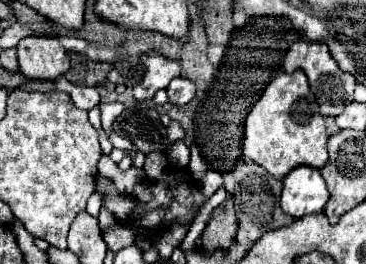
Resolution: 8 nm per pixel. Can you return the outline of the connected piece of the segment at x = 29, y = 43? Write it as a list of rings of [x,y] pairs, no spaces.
[[[31,35],[17,43],[19,71],[29,79],[57,79],[69,69],[69,55],[57,37]]]

